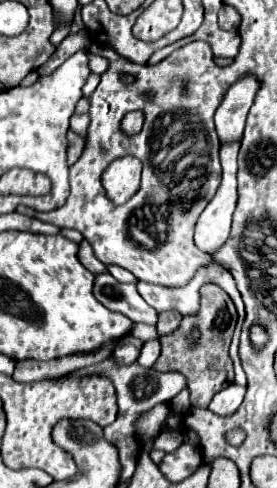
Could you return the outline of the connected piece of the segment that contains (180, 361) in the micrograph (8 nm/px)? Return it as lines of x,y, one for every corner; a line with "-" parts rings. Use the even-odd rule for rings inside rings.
203,284
201,290
201,308
197,318
183,318
179,328
167,336
159,338
161,354
159,360
153,364
157,372
181,372
187,378
187,386
191,392
191,404
197,408
207,408
211,398
233,382
233,364
229,358
229,344
237,322
237,310
233,300
225,290
221,290
217,284
-
199,326
201,340
195,346
189,346
187,334
191,328

